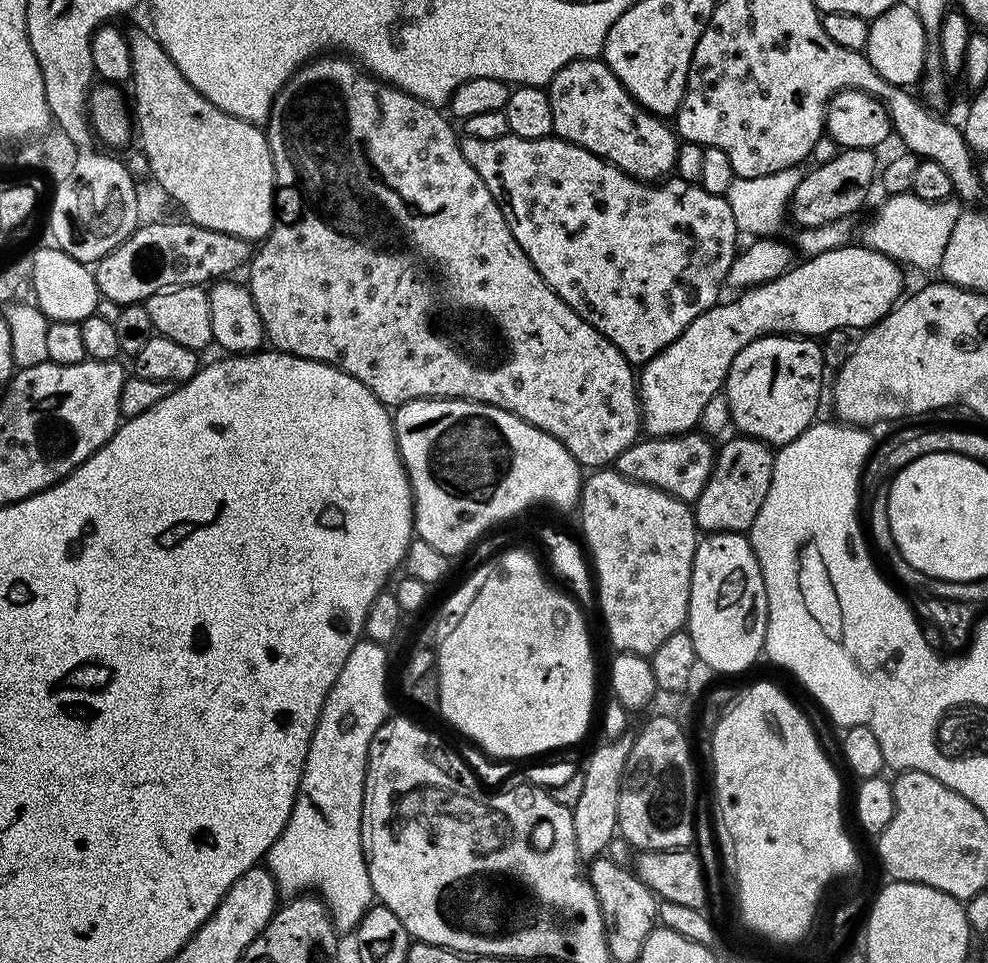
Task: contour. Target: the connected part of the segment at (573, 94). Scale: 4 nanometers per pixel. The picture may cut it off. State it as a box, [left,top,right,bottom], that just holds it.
[546,59,681,182]

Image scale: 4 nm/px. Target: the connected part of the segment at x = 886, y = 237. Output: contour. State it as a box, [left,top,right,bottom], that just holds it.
[862,192,962,269]

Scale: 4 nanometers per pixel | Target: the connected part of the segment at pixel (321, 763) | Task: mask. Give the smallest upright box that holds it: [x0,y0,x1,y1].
[266,638,390,933]

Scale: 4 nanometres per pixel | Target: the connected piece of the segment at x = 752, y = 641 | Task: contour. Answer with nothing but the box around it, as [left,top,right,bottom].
[686,532,768,672]

